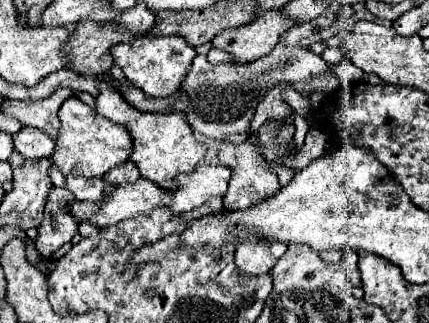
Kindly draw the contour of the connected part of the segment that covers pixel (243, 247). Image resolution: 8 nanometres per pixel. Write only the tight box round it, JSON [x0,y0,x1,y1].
[236,234,284,276]

